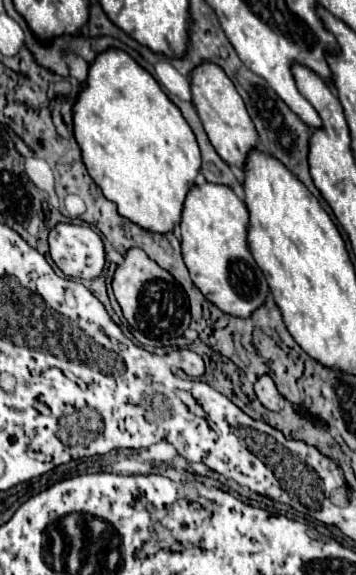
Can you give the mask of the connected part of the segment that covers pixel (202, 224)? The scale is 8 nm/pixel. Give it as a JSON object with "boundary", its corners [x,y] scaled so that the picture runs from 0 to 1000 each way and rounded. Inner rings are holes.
{"boundary":[[[593,317],[548,323],[525,337],[503,397],[514,410],[514,452],[537,487],[593,529],[660,553],[699,553],[744,529],[756,497],[694,424],[699,365],[643,323],[604,323]]]}

